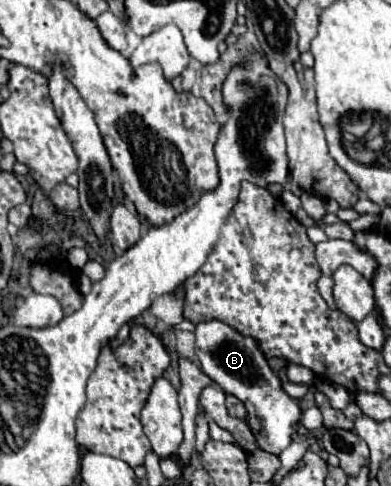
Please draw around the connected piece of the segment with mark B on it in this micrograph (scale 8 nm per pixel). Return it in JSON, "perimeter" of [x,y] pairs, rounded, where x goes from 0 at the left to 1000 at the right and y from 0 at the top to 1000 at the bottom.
{"perimeter":[[[565,660],[504,665],[499,730],[524,772],[560,788],[575,809],[591,809],[627,829],[637,850],[637,879],[652,891],[657,916],[673,928],[714,936],[744,912],[744,891],[754,887],[754,870],[765,870],[770,837],[760,833],[760,821],[744,821],[719,800],[714,776],[683,751],[652,698],[611,689],[601,677]]]}

